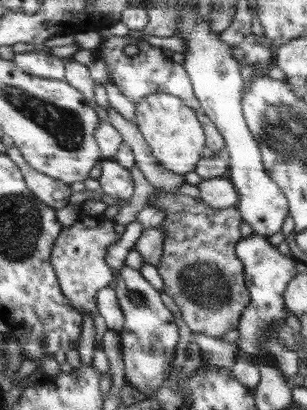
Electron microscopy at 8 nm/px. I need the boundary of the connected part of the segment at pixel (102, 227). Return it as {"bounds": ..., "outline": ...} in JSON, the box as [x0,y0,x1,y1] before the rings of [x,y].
{"bounds":[51,212,121,317],"outline":[[[80,212],[71,226],[62,227],[53,245],[51,266],[56,271],[61,292],[81,315],[95,317],[98,314],[96,293],[116,278],[115,271],[105,262],[107,251],[121,239],[115,232],[115,224],[115,220],[109,219],[104,213],[100,216],[87,216]]]}

